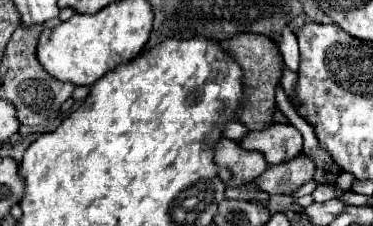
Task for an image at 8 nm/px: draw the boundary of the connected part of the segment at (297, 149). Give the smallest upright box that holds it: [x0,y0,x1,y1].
[239,123,303,165]

